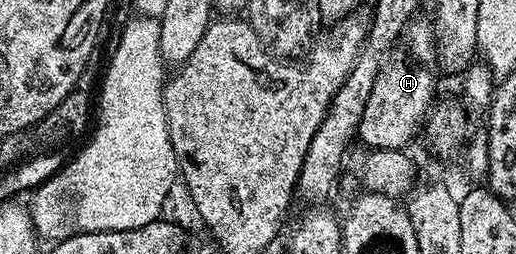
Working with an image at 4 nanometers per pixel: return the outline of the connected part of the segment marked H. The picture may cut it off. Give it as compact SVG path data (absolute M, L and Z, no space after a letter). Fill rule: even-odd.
M414 17L411 19L410 23L407 24L402 30L402 36L398 38L397 43L394 45L393 51L390 52L389 59L383 63L380 73L376 77L376 85L372 87L372 93L368 97L368 105L364 105L364 117L360 117L360 125L358 126L357 138L359 140L363 139L367 143L367 148L377 149L380 151L400 151L403 150L407 145L405 143L410 143L414 139L414 134L419 134L420 128L425 124L431 110L432 104L435 102L434 99L434 70L439 70L440 67L440 47L436 42L436 32L434 30L433 22L429 18L420 19L421 17Z

